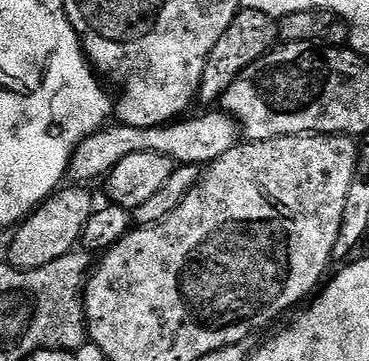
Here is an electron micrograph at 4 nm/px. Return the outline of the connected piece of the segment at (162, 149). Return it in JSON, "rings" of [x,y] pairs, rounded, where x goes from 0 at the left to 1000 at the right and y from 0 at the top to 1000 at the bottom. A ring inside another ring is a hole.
{"rings":[[[564,302],[556,319],[534,330],[491,327],[439,352],[339,352],[333,346],[285,349],[249,374],[236,374],[206,407],[195,429],[195,454],[184,463],[182,504],[195,512],[249,512],[249,504],[279,499],[352,424],[439,424],[485,457],[526,457],[550,465],[591,446],[602,424],[623,424],[640,399],[653,393],[656,366],[640,332],[604,302]]]}

